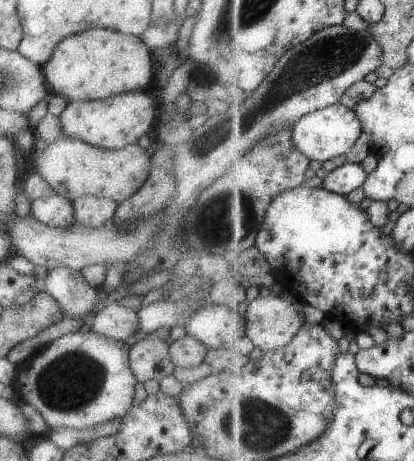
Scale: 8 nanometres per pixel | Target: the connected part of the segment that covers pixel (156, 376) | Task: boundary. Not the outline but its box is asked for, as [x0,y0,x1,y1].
[128,334,174,382]

